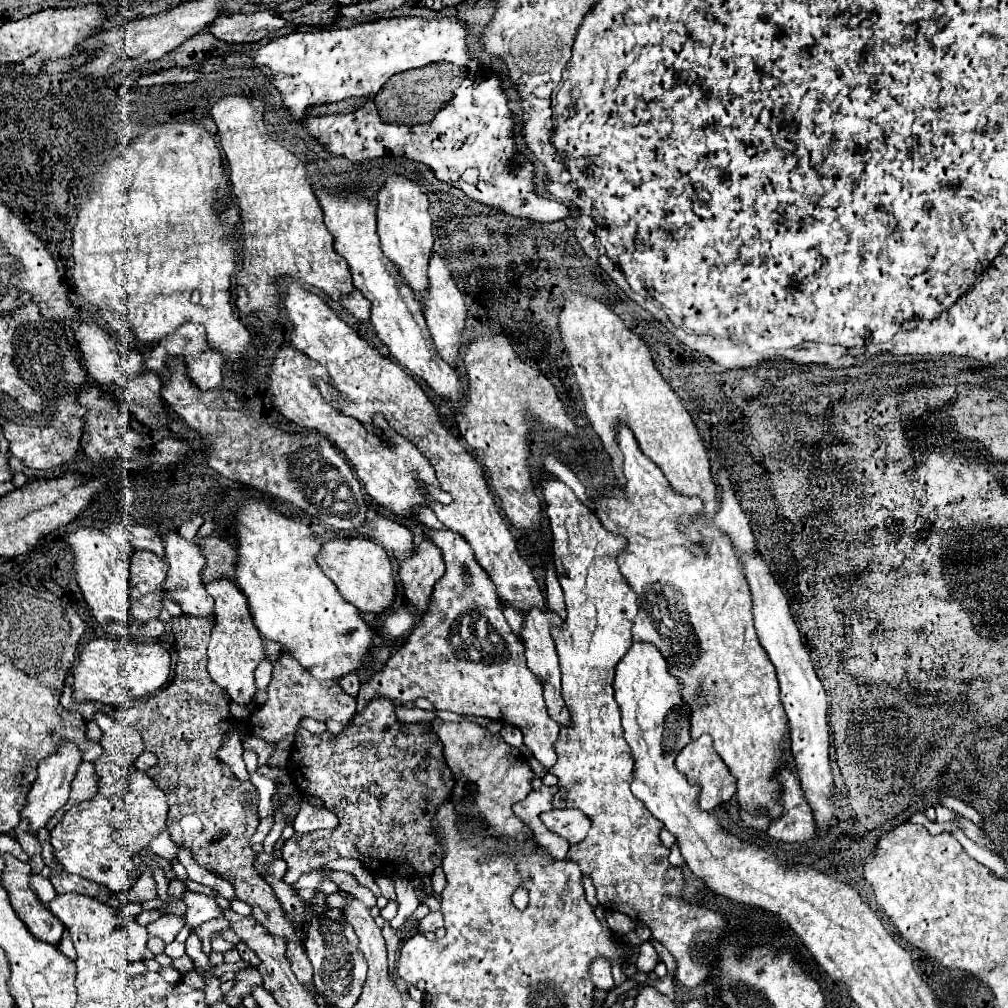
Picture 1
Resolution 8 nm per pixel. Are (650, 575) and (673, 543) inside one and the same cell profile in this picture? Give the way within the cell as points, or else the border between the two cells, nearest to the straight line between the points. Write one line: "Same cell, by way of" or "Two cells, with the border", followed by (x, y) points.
Same cell, by way of (665, 557)

